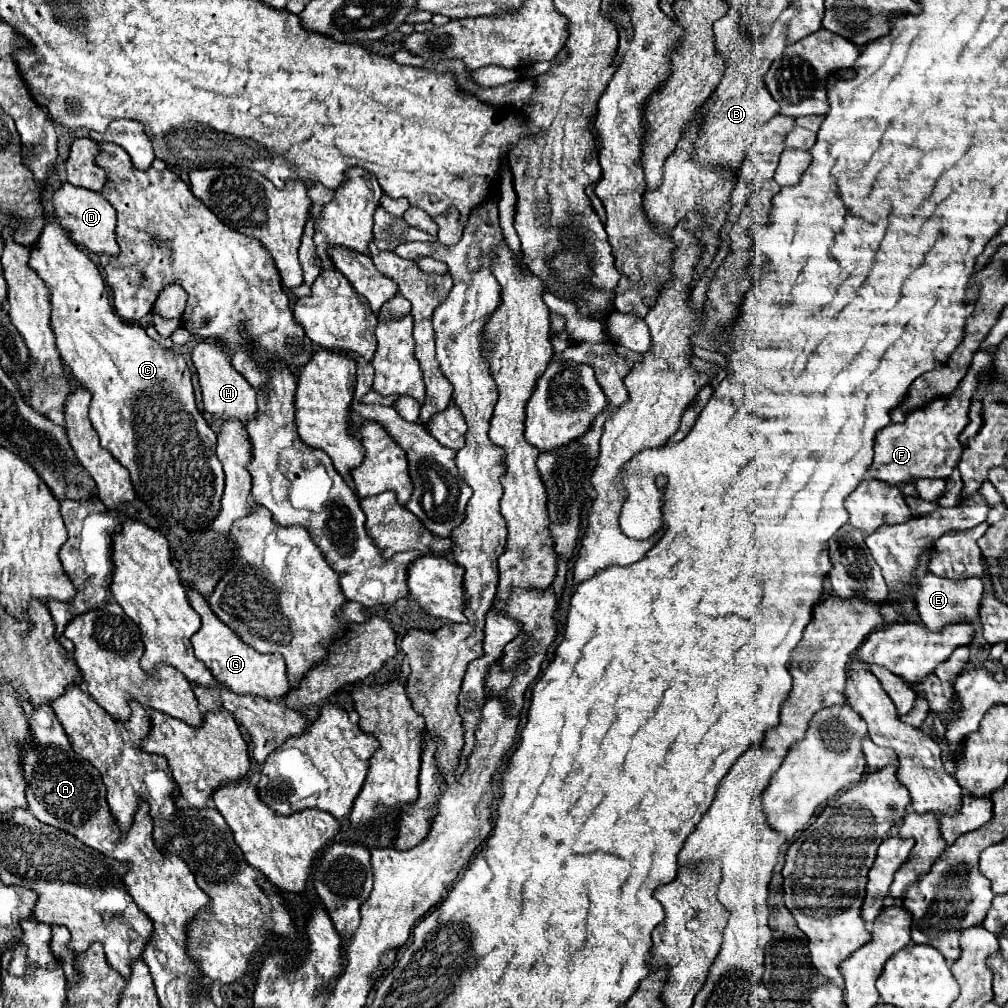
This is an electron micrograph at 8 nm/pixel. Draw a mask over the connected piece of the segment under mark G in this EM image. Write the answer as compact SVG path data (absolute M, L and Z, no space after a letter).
M188 589L188 599L190 599L190 605L194 607L194 611L202 617L202 627L192 637L194 655L212 671L212 675L218 683L226 685L230 691L234 691L238 695L248 693L248 695L254 695L254 697L266 699L266 701L282 701L292 691L284 657L260 655L258 651L252 651L252 647L248 647L246 643L240 643L240 639L236 639L236 635L232 635L232 631L228 631L228 627L224 627L224 623L220 623L216 619L212 609L208 607L208 601L200 593Z

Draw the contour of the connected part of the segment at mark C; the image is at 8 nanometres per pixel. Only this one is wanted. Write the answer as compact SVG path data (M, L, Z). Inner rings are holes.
M44 215L46 223L44 223L44 229L40 233L40 237L36 239L36 243L32 245L32 253L30 253L30 267L38 273L38 277L50 287L50 303L52 303L52 329L56 333L56 345L60 349L60 357L62 361L70 367L72 375L92 393L92 403L90 403L90 421L96 429L96 433L100 435L100 445L110 451L132 475L132 483L134 483L134 491L136 491L136 499L140 501L134 501L134 509L142 511L148 509L152 517L156 517L158 521L174 527L174 525L182 525L186 529L204 529L220 511L220 495L224 491L224 473L222 473L222 467L220 467L220 461L216 457L216 433L208 427L208 423L204 421L202 413L198 411L196 407L196 401L194 401L194 391L192 391L192 371L190 367L186 365L184 357L180 353L174 353L172 349L164 349L158 341L150 339L144 331L144 327L140 327L138 323L128 323L124 319L120 319L120 315L114 311L114 307L110 305L110 299L108 299L108 289L106 289L106 283L98 271L98 267L90 261L90 257L70 239L70 233L60 225L58 217L48 217Z

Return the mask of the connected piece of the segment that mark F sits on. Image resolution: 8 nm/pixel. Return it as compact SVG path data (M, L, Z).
M972 363L972 369L969 368L966 376L953 393L950 401L948 399L932 399L928 403L924 403L922 407L916 407L912 411L908 411L906 415L906 421L902 425L886 425L882 431L878 431L876 435L876 445L874 445L874 463L870 467L870 477L876 477L876 479L882 479L890 485L900 485L900 483L906 483L910 481L910 477L940 477L940 479L946 479L952 469L960 463L960 457L962 457L962 443L960 443L960 433L964 431L964 427L968 425L968 413L961 412L948 412L949 407L955 406L955 403L960 402L966 404L972 399L972 393L976 386L975 380L980 379L980 375L984 375L988 371L988 367L974 367Z

